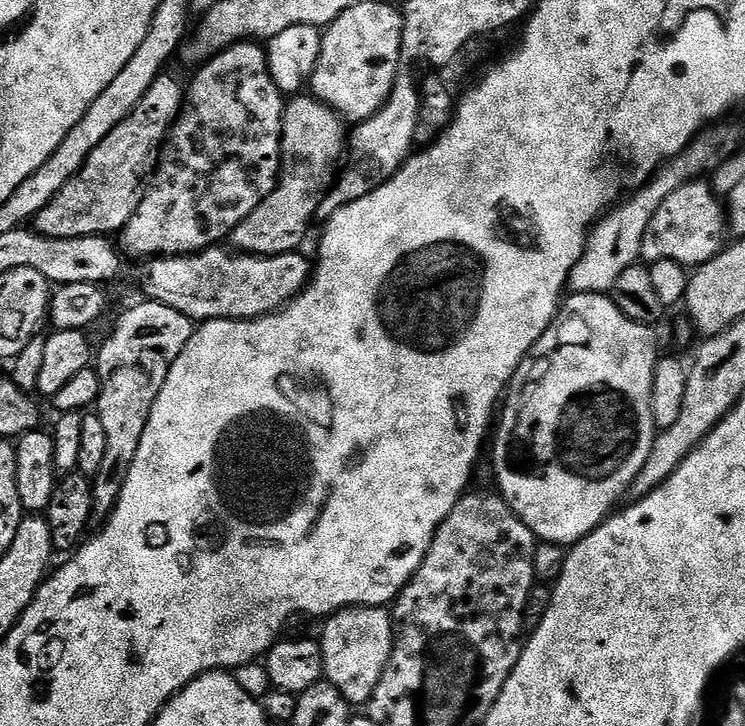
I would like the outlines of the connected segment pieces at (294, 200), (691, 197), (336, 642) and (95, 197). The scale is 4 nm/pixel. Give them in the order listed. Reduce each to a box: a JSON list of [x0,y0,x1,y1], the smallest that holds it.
[[230,94,346,256],[639,178,729,266],[318,604,394,705],[30,74,185,238]]

